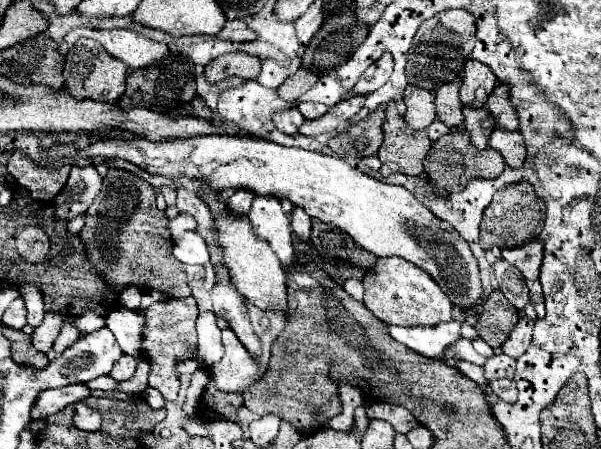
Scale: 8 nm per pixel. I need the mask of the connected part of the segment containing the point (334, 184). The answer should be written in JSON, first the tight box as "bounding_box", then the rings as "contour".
{"bounding_box":[46,135,482,317],"contour":[[[130,135],[128,141],[124,139],[108,139],[108,141],[96,141],[88,149],[78,151],[74,145],[54,145],[46,151],[46,155],[52,157],[96,157],[96,159],[126,159],[142,169],[146,169],[152,175],[164,175],[176,181],[180,175],[188,175],[194,181],[206,181],[212,189],[224,191],[224,189],[250,189],[256,195],[274,195],[274,197],[288,197],[294,205],[302,207],[310,217],[316,217],[320,221],[334,223],[336,227],[344,229],[360,247],[374,253],[376,257],[402,257],[420,269],[424,269],[448,295],[450,303],[460,307],[464,315],[472,317],[478,315],[478,301],[482,299],[482,283],[480,283],[480,271],[478,261],[472,255],[468,243],[456,233],[452,225],[438,219],[434,213],[430,213],[412,193],[408,193],[400,185],[386,185],[382,181],[376,181],[374,177],[354,169],[346,159],[342,157],[330,157],[318,151],[306,151],[296,147],[282,147],[272,141],[264,139],[252,139],[252,137],[228,137],[228,135],[206,135],[206,137],[194,137],[194,139],[174,139],[174,141],[148,141],[140,139],[136,135]]]}

